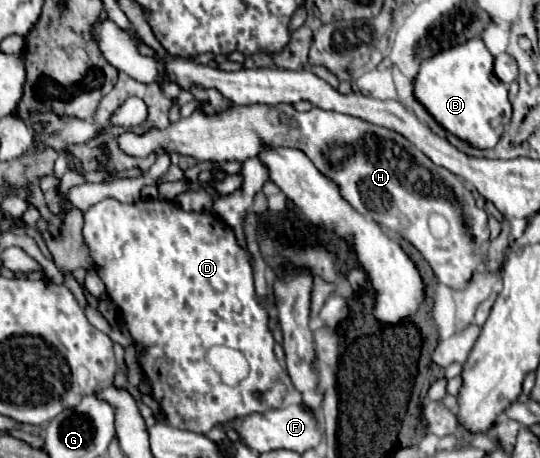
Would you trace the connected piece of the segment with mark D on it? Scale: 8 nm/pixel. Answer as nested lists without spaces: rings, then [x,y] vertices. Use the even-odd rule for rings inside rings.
[[[108,198],[108,200],[102,200],[96,206],[92,206],[88,212],[84,212],[84,240],[86,240],[88,248],[90,248],[92,258],[94,258],[96,272],[102,278],[102,282],[106,284],[106,292],[108,292],[110,300],[122,312],[124,326],[130,330],[134,342],[142,342],[146,346],[146,352],[142,356],[144,376],[152,384],[152,396],[162,406],[162,410],[166,412],[166,416],[168,416],[168,420],[172,422],[174,428],[206,434],[216,424],[226,424],[226,422],[232,422],[236,418],[246,418],[248,414],[254,414],[254,412],[264,412],[264,410],[282,406],[282,400],[286,396],[286,384],[284,384],[286,370],[278,364],[278,360],[276,360],[276,356],[272,352],[274,340],[272,340],[272,334],[268,330],[268,308],[262,306],[260,300],[256,298],[254,280],[252,280],[252,266],[248,262],[246,252],[236,244],[234,232],[220,218],[216,218],[212,212],[202,212],[202,214],[186,212],[176,202],[170,202],[170,200],[138,200],[134,204],[122,204],[122,202],[116,202],[112,198]],[[219,347],[240,350],[246,356],[250,372],[248,372],[248,376],[244,380],[240,380],[240,384],[235,386],[224,384],[220,375],[206,360],[206,357],[211,356],[212,352],[218,352],[219,355]],[[254,392],[264,392],[264,398],[256,400]]]

